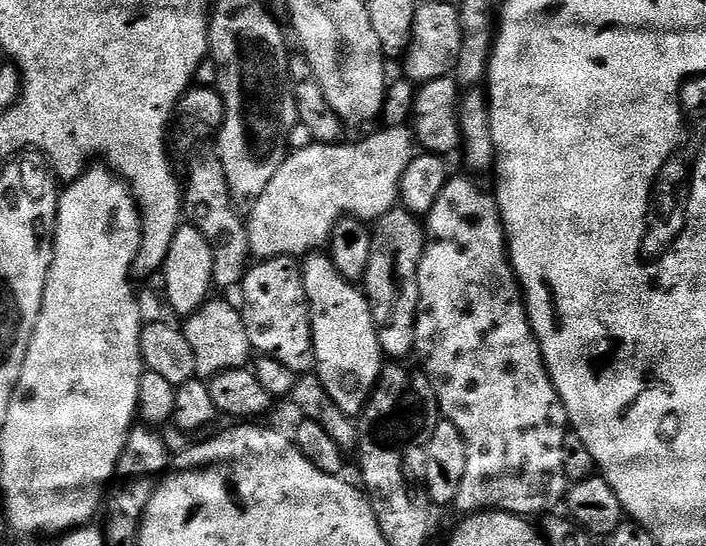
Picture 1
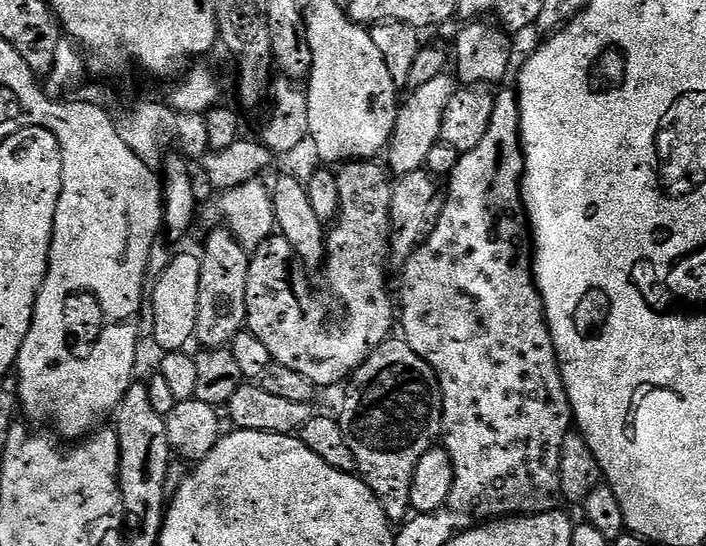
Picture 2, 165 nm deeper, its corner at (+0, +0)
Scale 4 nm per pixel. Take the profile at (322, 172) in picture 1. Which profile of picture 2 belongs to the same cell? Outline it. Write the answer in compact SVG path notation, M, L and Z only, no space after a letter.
M445 74L409 91L408 101L401 103L396 116L396 129L392 132L392 143L386 149L386 164L397 177L421 171L430 158L430 150L441 143L440 131L446 108L458 91L458 84L451 75Z

